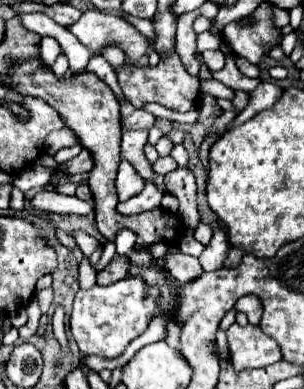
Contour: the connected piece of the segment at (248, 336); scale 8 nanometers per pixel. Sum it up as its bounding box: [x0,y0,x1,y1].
[227,322,281,372]

